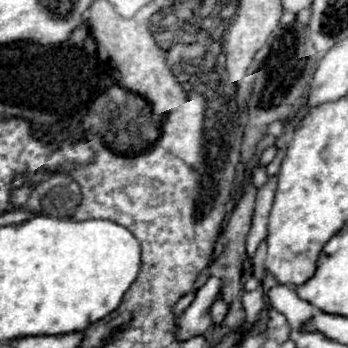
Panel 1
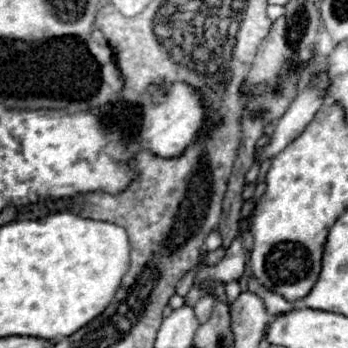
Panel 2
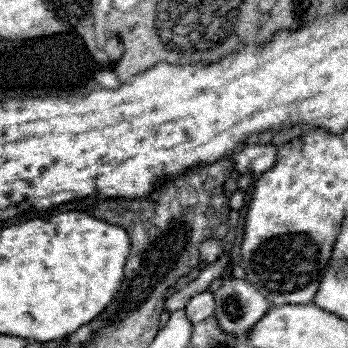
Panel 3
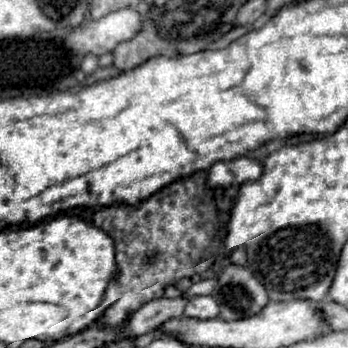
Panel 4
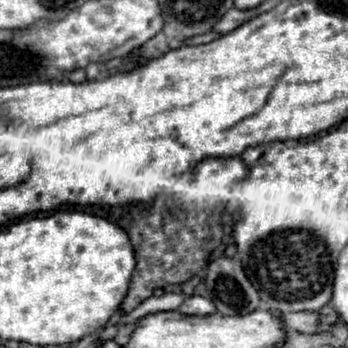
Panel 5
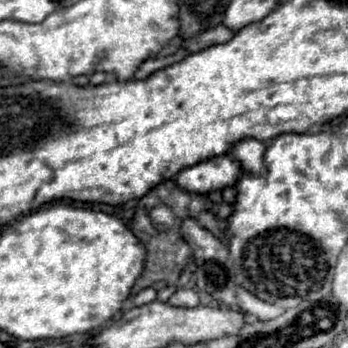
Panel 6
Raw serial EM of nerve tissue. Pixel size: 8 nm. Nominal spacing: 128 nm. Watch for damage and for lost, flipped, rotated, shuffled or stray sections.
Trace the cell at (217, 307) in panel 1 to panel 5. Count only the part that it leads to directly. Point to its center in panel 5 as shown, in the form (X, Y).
(196, 306)

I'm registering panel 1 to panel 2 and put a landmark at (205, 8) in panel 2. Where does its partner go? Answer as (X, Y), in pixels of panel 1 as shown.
(198, 11)

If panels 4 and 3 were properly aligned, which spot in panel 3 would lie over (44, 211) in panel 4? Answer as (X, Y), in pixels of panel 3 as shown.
(54, 201)

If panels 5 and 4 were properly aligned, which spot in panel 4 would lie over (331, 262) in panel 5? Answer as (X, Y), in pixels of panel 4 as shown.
(334, 255)

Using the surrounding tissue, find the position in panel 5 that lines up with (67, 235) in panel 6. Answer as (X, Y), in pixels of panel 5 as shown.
(70, 237)

